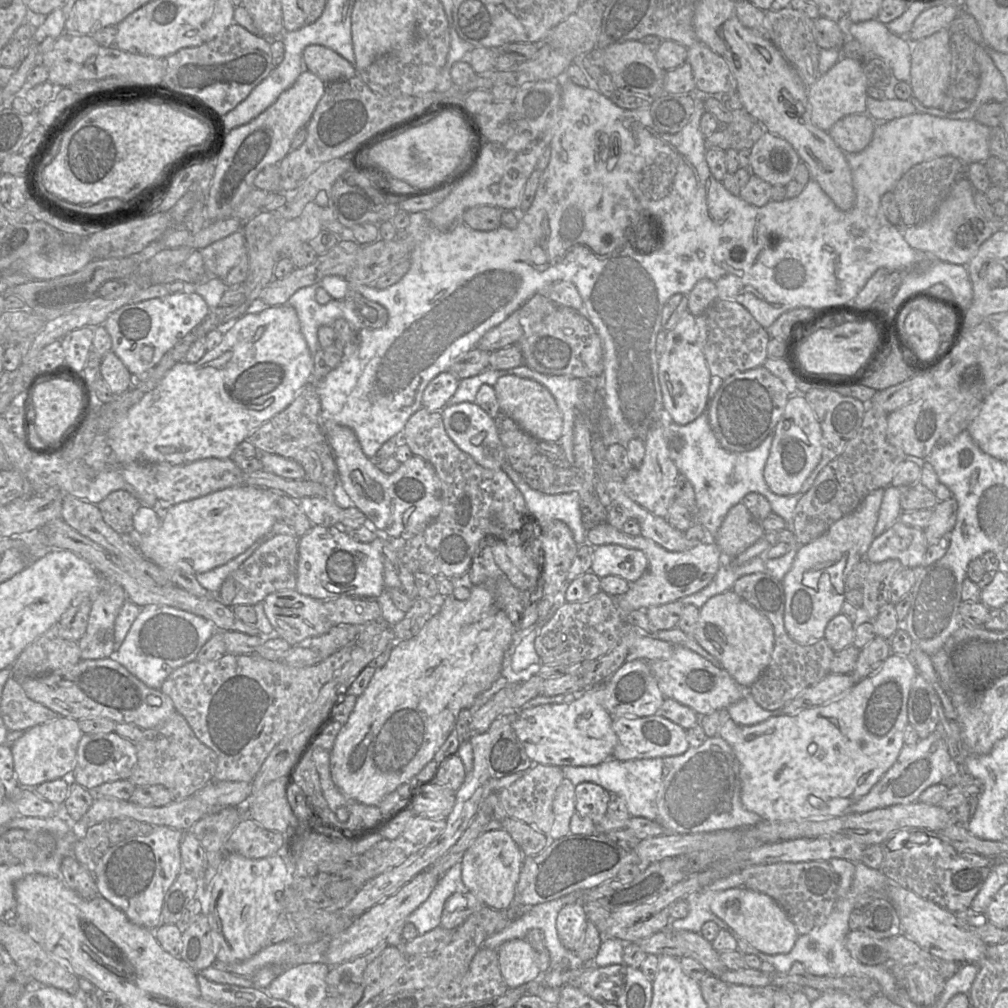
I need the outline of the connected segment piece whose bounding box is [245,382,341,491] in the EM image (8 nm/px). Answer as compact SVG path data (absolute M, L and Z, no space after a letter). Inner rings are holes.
M308 382L281 412L265 421L245 440L259 453L277 454L299 463L305 470L305 479L333 491L341 483L332 450L324 433L320 397L316 383Z

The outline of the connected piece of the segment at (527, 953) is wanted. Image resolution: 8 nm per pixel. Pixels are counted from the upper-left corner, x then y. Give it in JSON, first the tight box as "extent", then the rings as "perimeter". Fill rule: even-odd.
{"extent":[497,939,539,989],"perimeter":[[[512,939],[497,948],[500,971],[509,989],[539,979],[537,951],[524,939]]]}

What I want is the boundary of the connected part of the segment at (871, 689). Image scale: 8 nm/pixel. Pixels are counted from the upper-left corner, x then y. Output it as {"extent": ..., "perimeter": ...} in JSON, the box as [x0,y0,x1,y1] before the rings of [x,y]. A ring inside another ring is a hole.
{"extent":[699,654,917,821],"perimeter":[[[891,654],[872,675],[861,679],[840,697],[821,706],[805,709],[796,714],[773,716],[761,723],[751,726],[736,724],[730,718],[727,709],[721,709],[714,711],[712,714],[699,715],[699,726],[701,726],[703,717],[705,716],[718,718],[720,722],[718,736],[723,738],[730,745],[739,764],[741,802],[747,810],[758,814],[762,821],[803,821],[841,816],[852,803],[869,792],[874,784],[876,784],[883,774],[895,763],[901,749],[905,745],[904,731],[908,725],[908,698],[912,681],[916,674],[917,670],[909,656]]]}

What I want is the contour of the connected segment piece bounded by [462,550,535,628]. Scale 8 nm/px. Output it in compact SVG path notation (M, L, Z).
M487 550L473 558L470 569L462 577L469 578L473 585L488 588L514 627L518 626L535 588L524 591L515 588Z

